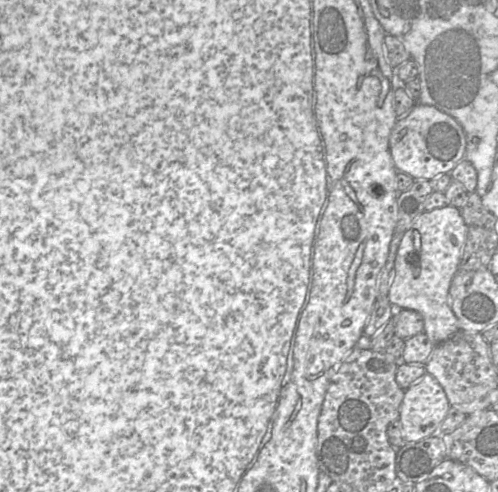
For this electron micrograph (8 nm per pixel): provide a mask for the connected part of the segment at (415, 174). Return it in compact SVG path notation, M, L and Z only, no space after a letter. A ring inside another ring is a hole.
M415 103L411 110L398 117L389 135L389 151L398 172L414 180L431 180L451 170L465 158L466 137L461 125L433 106Z

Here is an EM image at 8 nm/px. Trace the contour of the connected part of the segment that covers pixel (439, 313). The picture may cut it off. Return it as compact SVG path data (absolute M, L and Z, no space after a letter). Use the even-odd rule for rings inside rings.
M445 206L425 211L418 216L401 238L397 251L394 275L388 293L396 309L411 309L424 318L424 333L439 345L461 331L459 321L449 305L449 288L459 271L467 226L460 209Z

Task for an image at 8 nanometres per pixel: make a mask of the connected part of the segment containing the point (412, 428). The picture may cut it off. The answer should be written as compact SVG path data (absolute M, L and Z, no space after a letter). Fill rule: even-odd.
M426 372L404 392L398 419L404 440L413 442L442 435L440 426L450 408L443 387Z

